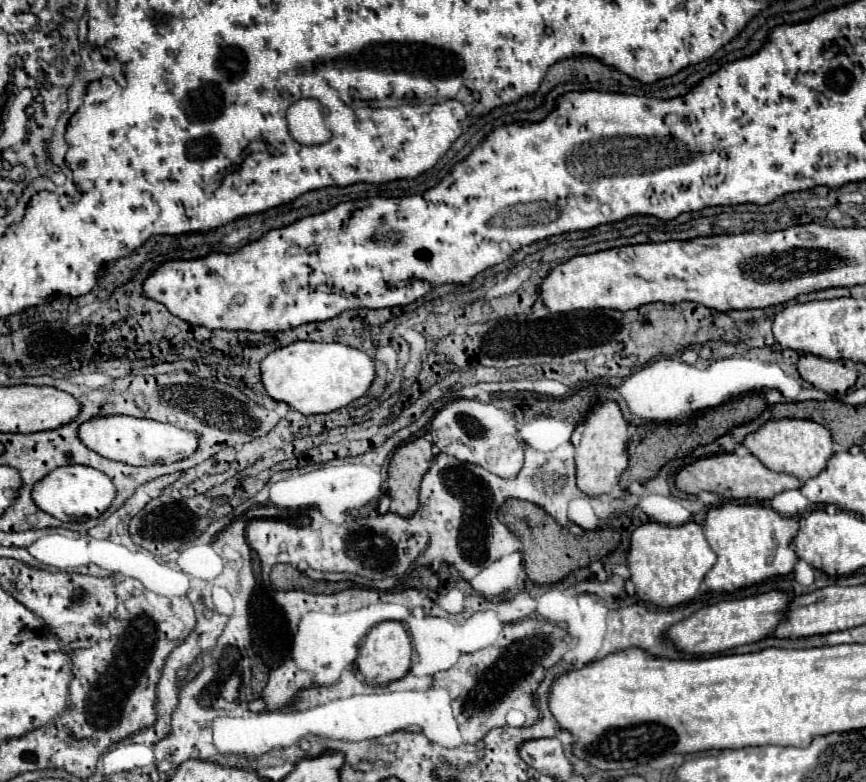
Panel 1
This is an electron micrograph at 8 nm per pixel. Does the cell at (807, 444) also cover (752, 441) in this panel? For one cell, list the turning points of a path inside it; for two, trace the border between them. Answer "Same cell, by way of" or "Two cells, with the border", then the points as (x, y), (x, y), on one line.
Same cell, by way of (781, 446)

